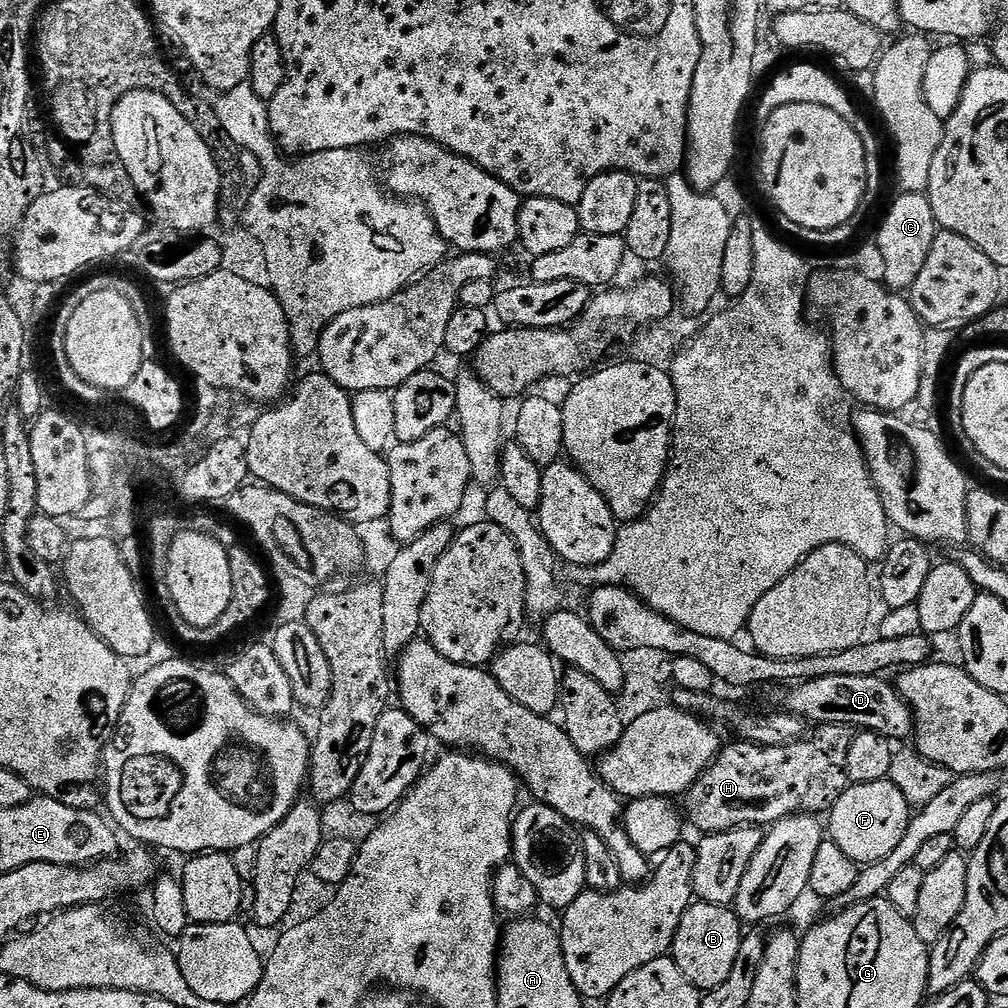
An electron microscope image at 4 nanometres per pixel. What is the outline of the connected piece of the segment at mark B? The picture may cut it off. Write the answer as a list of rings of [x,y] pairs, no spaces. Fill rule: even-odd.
[[[693,902],[678,926],[670,955],[694,987],[707,990],[722,986],[734,967],[734,958],[738,958],[741,935],[742,921],[731,907]]]

